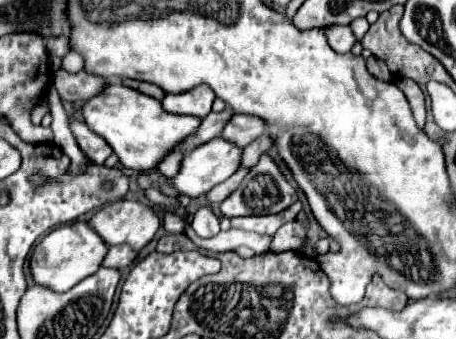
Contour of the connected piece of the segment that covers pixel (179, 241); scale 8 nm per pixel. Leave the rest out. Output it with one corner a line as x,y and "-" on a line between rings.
181,233
181,235
163,235
157,243
159,253
169,253
169,251
177,251
177,249
197,249
197,247
185,233

